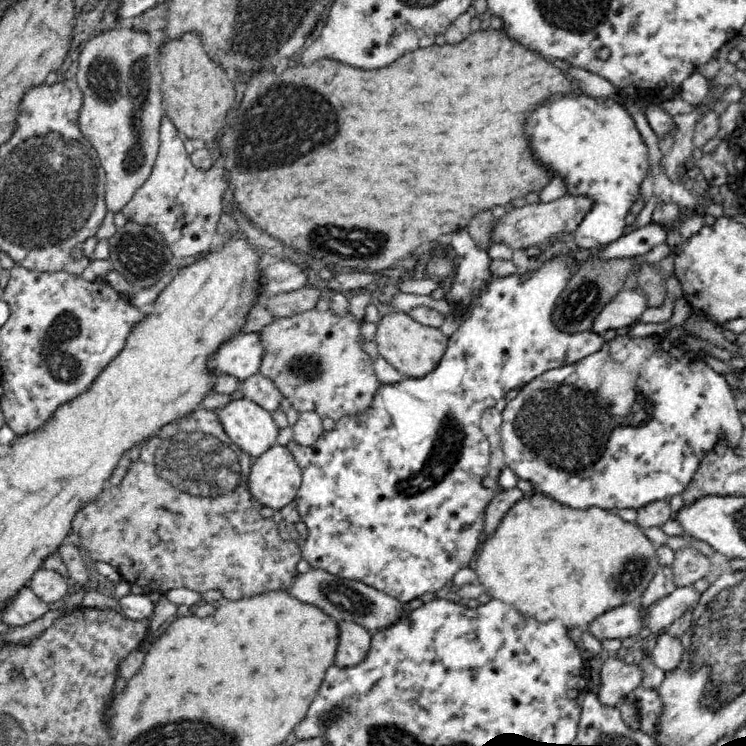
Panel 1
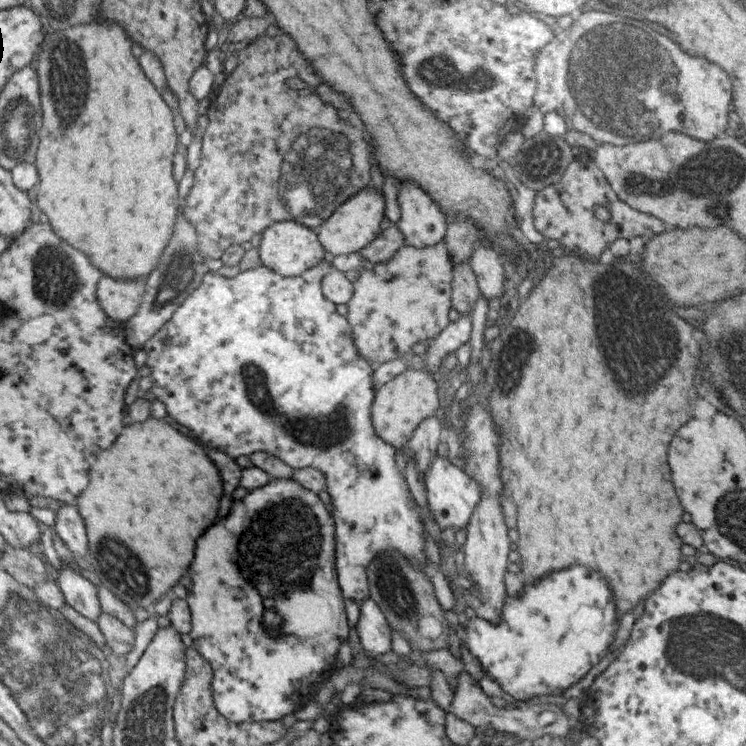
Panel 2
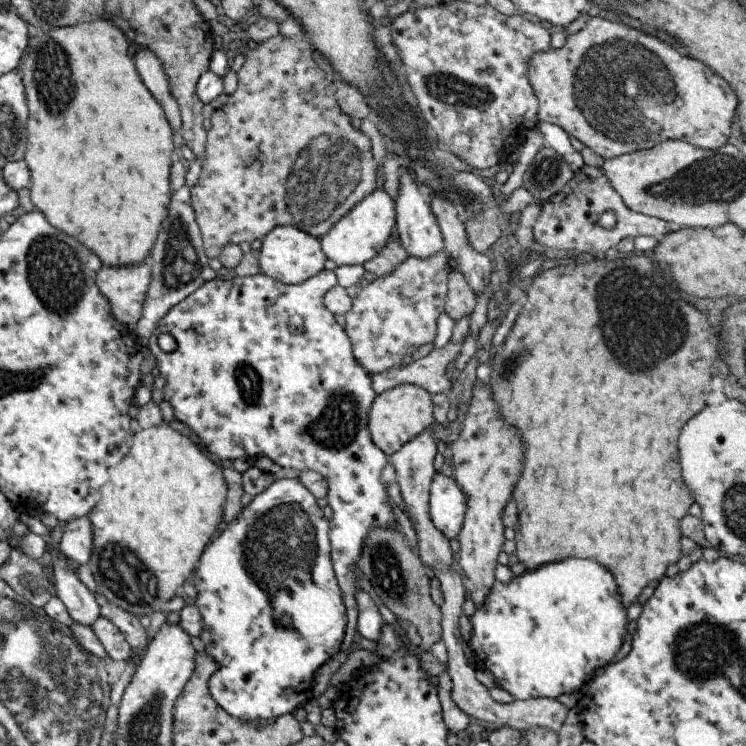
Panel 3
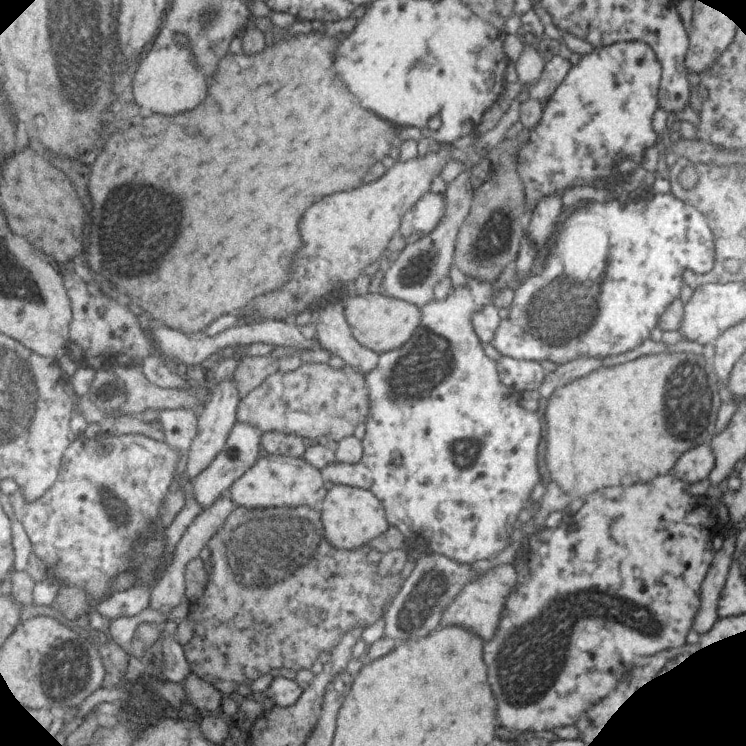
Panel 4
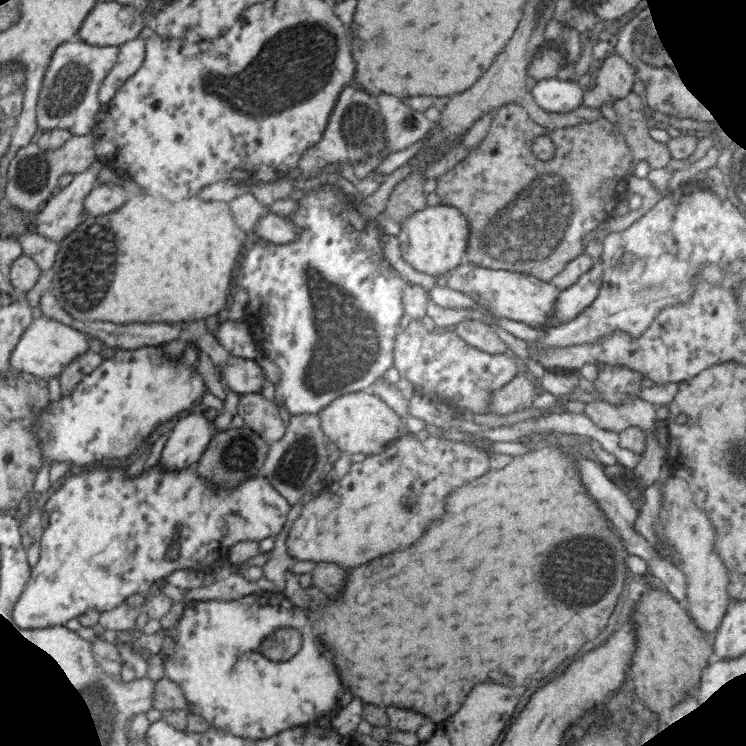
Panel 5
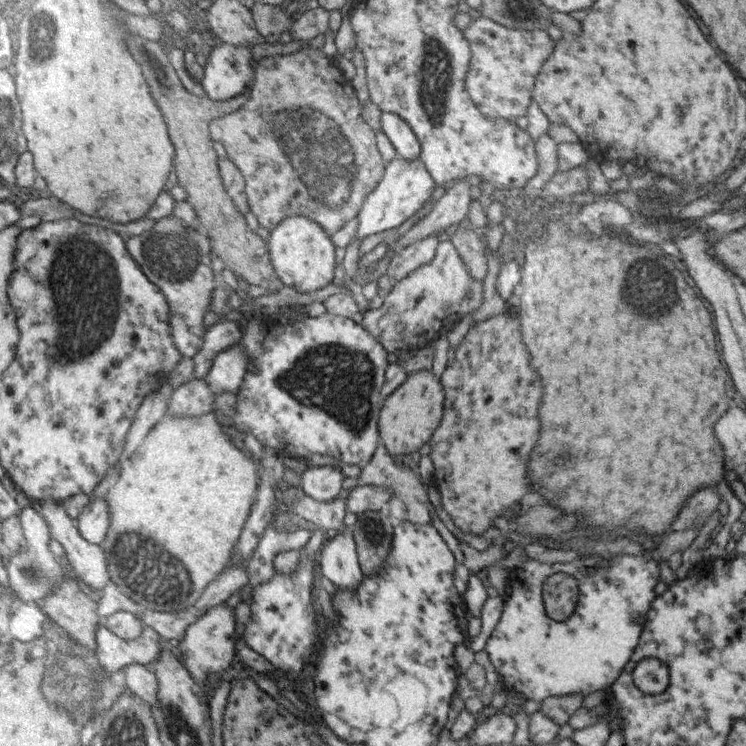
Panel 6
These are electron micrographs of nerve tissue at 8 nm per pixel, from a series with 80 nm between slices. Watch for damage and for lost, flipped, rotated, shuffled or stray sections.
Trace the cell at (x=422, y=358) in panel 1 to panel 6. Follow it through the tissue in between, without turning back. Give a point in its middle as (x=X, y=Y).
(x=408, y=417)

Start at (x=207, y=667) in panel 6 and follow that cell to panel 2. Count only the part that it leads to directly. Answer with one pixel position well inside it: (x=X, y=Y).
(x=145, y=733)

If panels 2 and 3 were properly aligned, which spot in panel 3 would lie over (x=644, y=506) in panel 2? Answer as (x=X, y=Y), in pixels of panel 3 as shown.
(x=646, y=499)

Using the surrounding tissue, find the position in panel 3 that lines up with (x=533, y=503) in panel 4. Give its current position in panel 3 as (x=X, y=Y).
(x=168, y=393)

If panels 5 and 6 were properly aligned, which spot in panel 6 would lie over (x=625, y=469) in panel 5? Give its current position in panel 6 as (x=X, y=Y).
(x=584, y=203)

